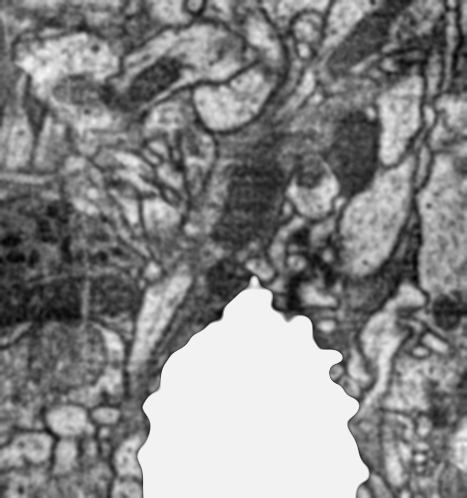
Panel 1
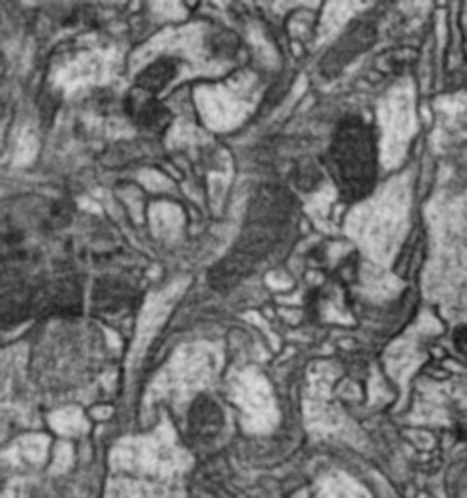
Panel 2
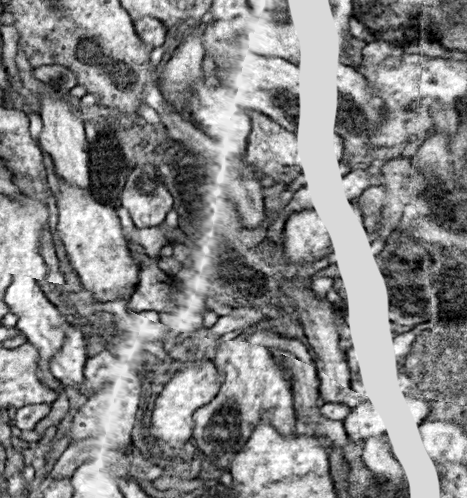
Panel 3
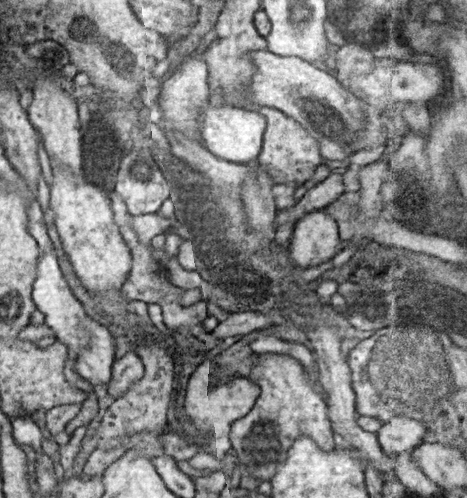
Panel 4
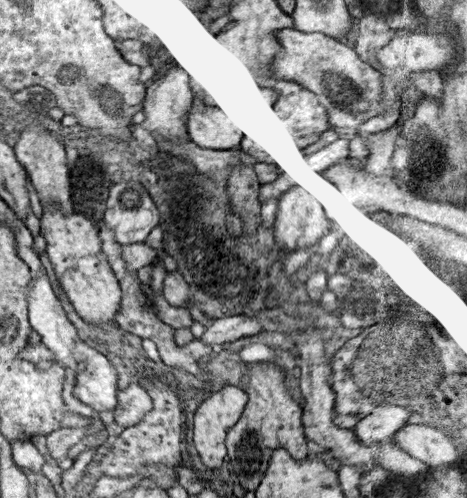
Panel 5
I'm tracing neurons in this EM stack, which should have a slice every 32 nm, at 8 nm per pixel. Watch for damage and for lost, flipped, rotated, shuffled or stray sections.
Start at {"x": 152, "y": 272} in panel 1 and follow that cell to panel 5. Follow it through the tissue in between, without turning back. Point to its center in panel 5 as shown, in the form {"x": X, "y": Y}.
{"x": 315, "y": 289}

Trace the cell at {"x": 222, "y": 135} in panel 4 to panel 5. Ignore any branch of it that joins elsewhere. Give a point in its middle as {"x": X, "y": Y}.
{"x": 217, "y": 129}

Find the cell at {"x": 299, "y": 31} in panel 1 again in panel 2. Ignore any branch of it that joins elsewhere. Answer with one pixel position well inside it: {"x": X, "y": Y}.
{"x": 300, "y": 25}

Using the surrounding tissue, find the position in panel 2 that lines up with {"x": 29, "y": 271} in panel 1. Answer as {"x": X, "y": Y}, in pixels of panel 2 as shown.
{"x": 32, "y": 268}

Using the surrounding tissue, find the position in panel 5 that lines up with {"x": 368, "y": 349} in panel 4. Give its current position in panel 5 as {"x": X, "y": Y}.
{"x": 355, "y": 347}

